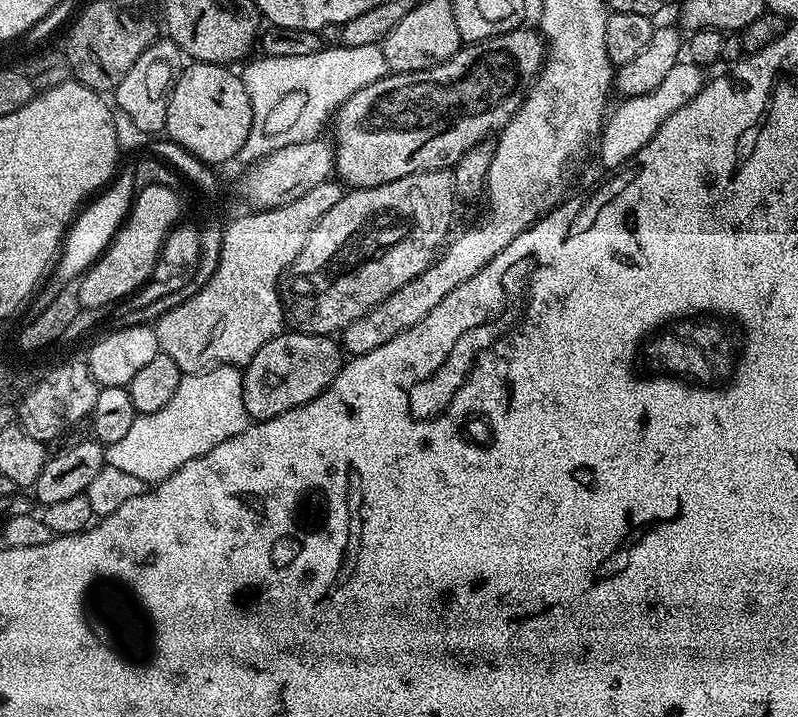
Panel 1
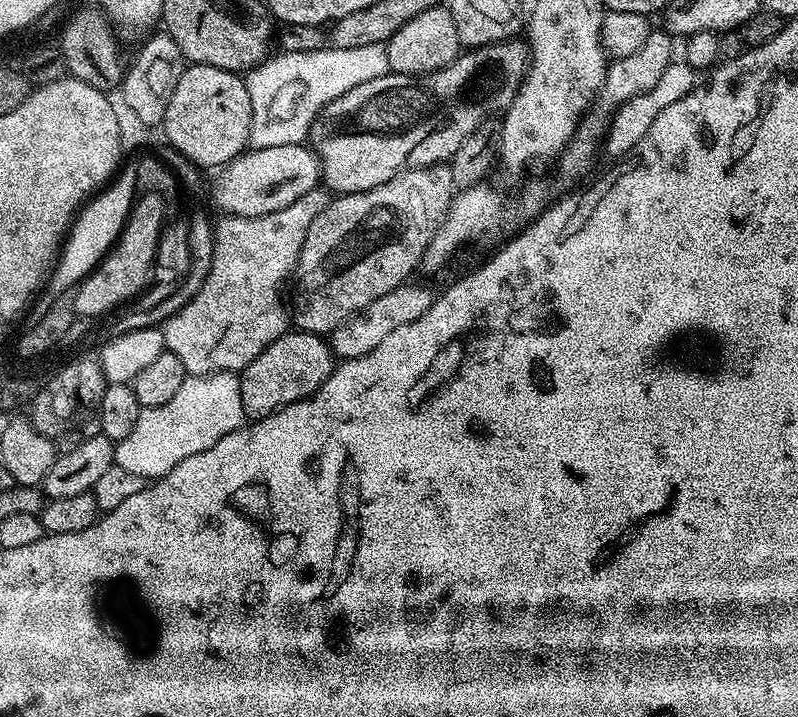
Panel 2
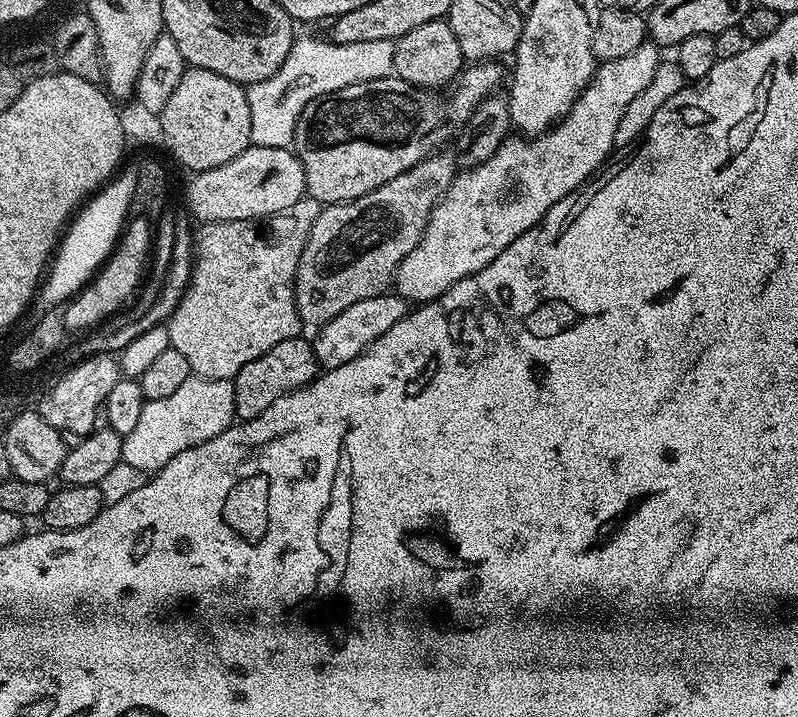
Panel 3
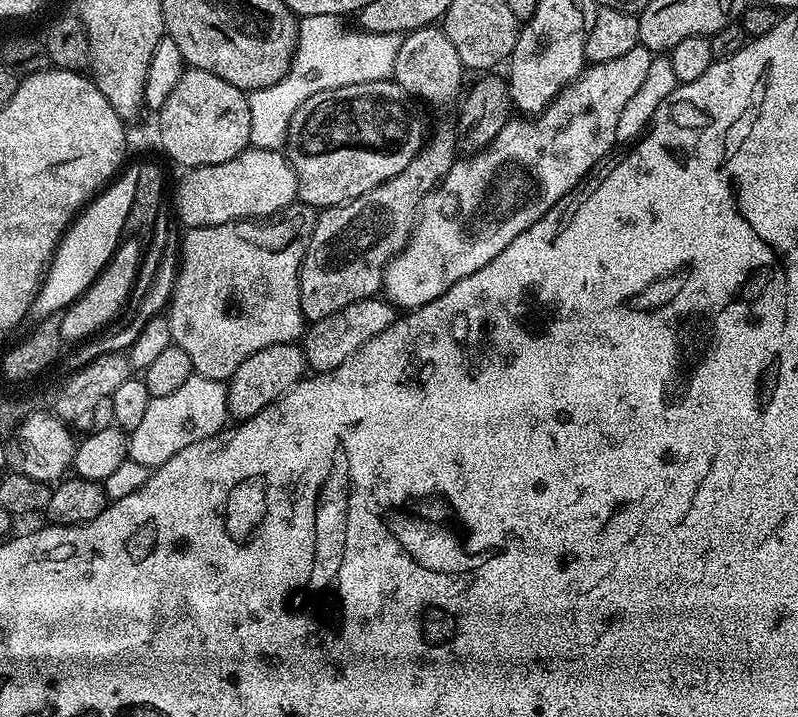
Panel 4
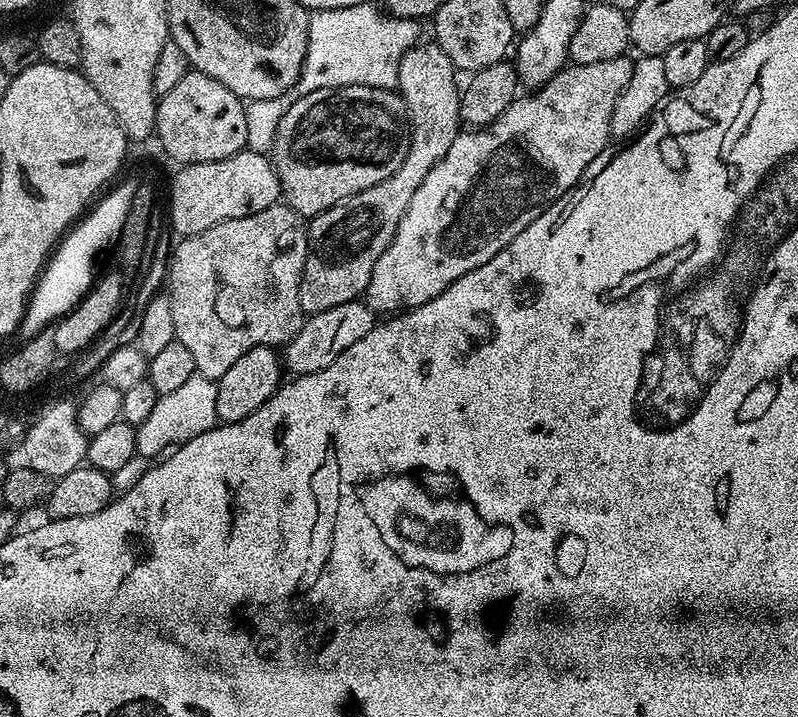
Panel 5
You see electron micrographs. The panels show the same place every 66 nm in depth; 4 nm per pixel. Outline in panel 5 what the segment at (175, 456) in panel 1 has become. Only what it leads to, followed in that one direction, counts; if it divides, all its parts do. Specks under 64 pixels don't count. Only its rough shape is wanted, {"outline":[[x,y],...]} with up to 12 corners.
{"outline":[[199,374],[156,397],[136,428],[156,458],[218,423],[216,381]]}

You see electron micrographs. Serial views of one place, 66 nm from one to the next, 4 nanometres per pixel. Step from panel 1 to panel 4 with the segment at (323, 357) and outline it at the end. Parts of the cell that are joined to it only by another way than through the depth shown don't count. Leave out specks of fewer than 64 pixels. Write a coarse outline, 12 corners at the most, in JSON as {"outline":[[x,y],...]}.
{"outline":[[299,343],[271,344],[226,381],[228,415],[248,420],[305,375]]}

